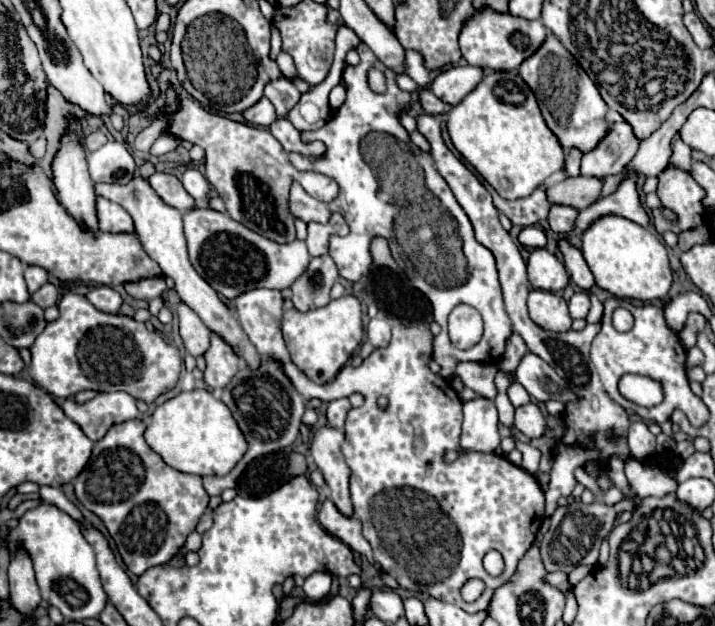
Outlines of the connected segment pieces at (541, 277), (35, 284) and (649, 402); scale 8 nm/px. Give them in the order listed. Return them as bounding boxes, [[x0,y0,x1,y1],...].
[[528,249,570,291],[24,265,48,293],[620,375,664,407]]

